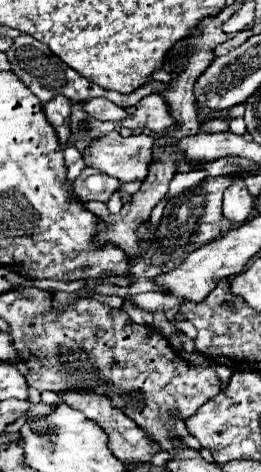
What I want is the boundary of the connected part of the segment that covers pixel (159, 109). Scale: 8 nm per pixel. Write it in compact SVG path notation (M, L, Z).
M150 94L144 96L136 106L128 108L130 118L120 122L120 126L126 128L148 128L154 134L164 134L170 130L170 126L176 124L176 120L170 114L168 102L164 100L162 94Z

